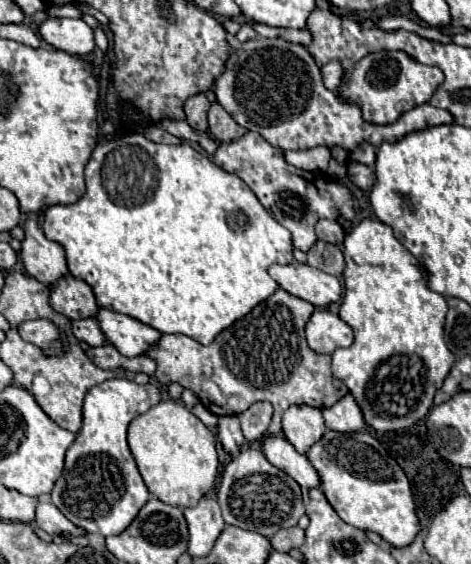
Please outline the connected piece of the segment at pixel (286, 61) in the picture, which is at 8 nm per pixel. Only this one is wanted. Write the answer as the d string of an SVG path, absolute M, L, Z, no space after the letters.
M255 38L243 42L241 48L229 56L225 72L215 80L215 96L237 124L245 130L259 132L271 146L283 150L309 150L319 144L353 150L361 142L379 146L383 142L397 142L413 130L453 122L447 110L431 104L415 106L389 126L365 122L359 106L341 102L339 96L323 86L321 72L309 50L283 38Z

